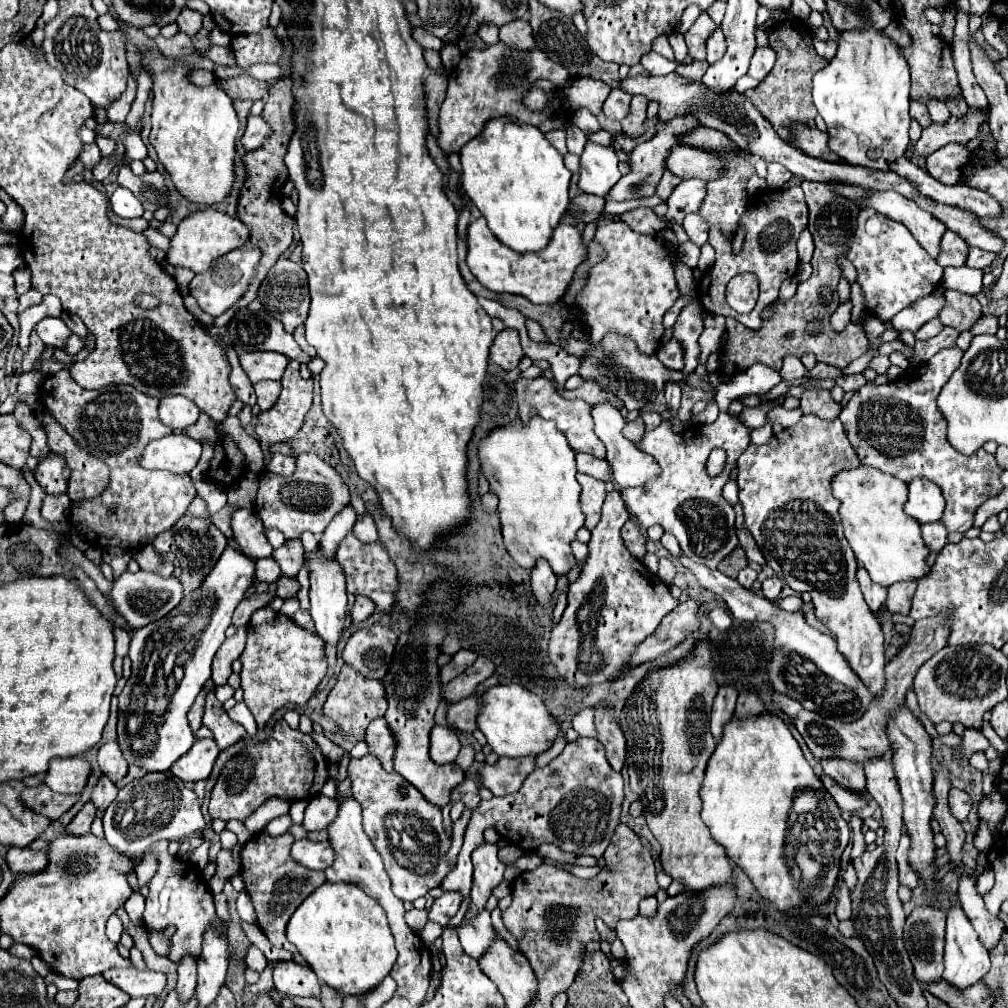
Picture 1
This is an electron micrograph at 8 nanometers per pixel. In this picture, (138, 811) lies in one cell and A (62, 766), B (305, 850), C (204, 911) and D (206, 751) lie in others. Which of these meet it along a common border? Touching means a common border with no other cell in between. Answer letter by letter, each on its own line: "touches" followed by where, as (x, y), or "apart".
A: apart
B: apart
C: touches (153, 842)
D: touches (177, 777)

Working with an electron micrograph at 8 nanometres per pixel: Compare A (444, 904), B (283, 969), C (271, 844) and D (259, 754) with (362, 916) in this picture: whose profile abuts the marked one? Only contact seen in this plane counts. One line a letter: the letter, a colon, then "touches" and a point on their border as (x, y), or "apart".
A: apart
B: touches (315, 973)
C: touches (293, 913)
D: apart

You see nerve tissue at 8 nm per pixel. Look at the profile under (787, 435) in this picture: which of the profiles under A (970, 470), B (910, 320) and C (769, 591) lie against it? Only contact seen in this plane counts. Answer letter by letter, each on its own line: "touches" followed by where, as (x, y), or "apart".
A: touches (849, 440)
B: apart
C: touches (780, 577)

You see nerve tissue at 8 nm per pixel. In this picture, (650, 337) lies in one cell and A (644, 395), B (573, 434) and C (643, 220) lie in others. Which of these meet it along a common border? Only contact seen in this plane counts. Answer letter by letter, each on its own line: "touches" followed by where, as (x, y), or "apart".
A: touches (624, 336)
B: apart
C: touches (634, 230)

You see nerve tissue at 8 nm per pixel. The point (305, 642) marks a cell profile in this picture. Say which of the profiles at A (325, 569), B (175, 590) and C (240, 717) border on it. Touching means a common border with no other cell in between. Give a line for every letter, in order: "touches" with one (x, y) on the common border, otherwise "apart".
A: touches (321, 637)
B: apart
C: touches (251, 714)

